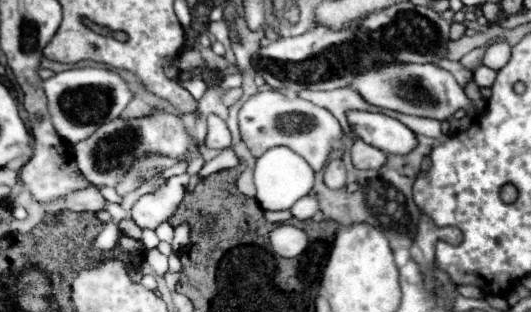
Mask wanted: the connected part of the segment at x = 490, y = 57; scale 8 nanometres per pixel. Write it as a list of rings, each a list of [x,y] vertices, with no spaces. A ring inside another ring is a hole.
[[[496,42],[492,46],[488,46],[488,50],[482,58],[482,64],[488,68],[494,68],[494,70],[500,70],[506,66],[510,57],[511,46],[508,46],[506,42]]]

